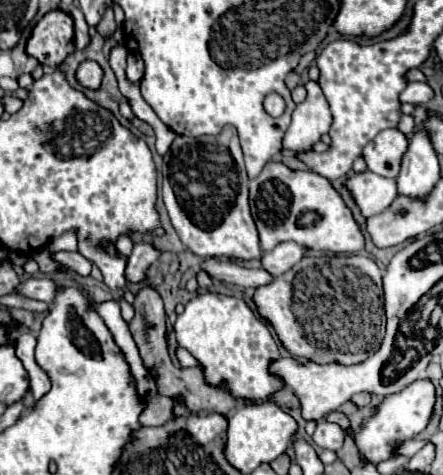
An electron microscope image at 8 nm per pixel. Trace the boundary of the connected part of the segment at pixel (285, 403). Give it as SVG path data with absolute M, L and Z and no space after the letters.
M284 387L282 391L278 391L274 397L270 397L274 403L278 403L280 407L288 407L288 409L294 409L294 407L300 407L300 403L298 403L298 397L288 389L288 387Z

